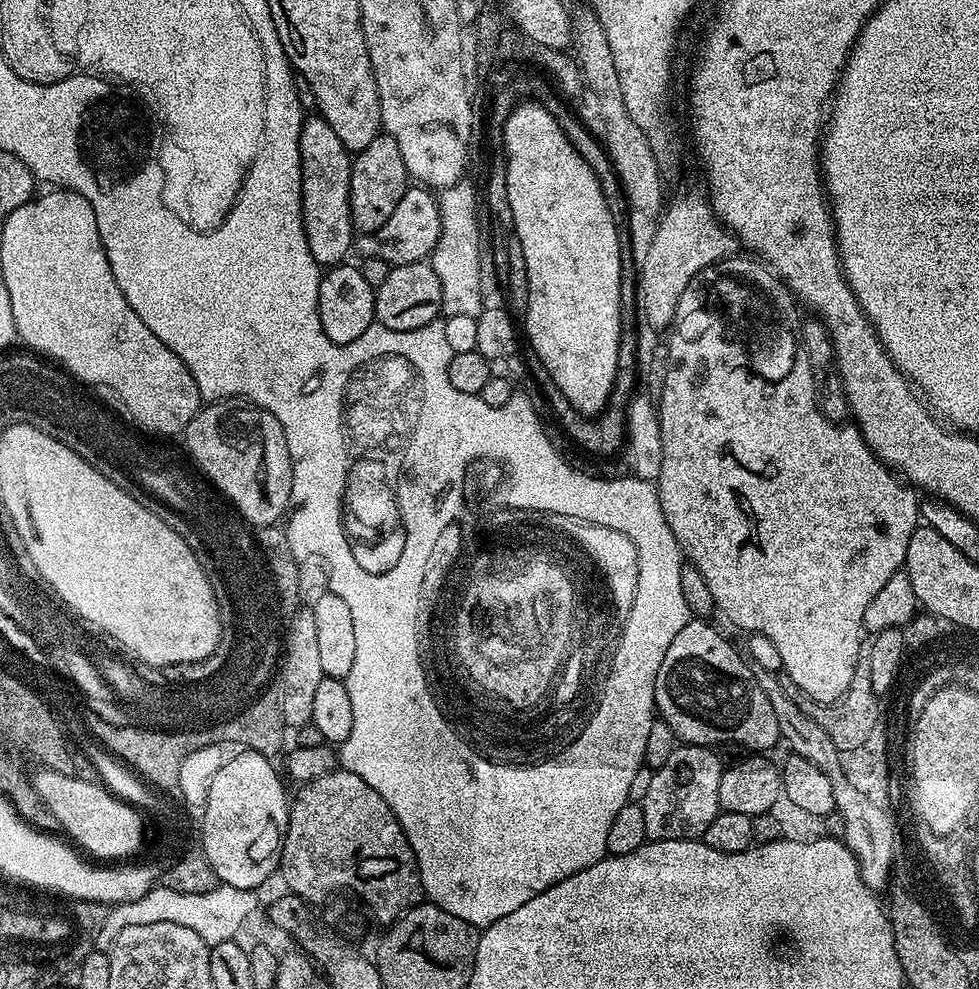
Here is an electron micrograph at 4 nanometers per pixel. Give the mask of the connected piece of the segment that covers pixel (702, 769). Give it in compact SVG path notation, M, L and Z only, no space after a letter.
M684 744L677 746L674 754L662 767L653 771L650 778L650 790L640 804L642 815L646 817L646 834L648 840L695 840L703 837L706 826L714 822L714 818L721 812L718 786L722 782L725 765L721 764L717 753L711 747L703 744Z

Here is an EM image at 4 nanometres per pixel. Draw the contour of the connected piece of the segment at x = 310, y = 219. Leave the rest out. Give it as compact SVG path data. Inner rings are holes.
M312 114L307 117L302 126L300 135L300 161L304 177L302 178L302 218L306 230L306 242L310 246L310 254L321 266L335 266L345 263L349 259L348 251L354 248L354 229L352 215L350 214L350 174L352 173L353 157L342 146L338 134L330 130L323 116Z

